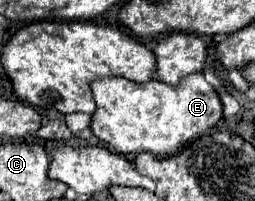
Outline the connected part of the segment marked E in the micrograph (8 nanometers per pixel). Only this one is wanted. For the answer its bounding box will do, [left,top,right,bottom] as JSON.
[91,72,223,156]

